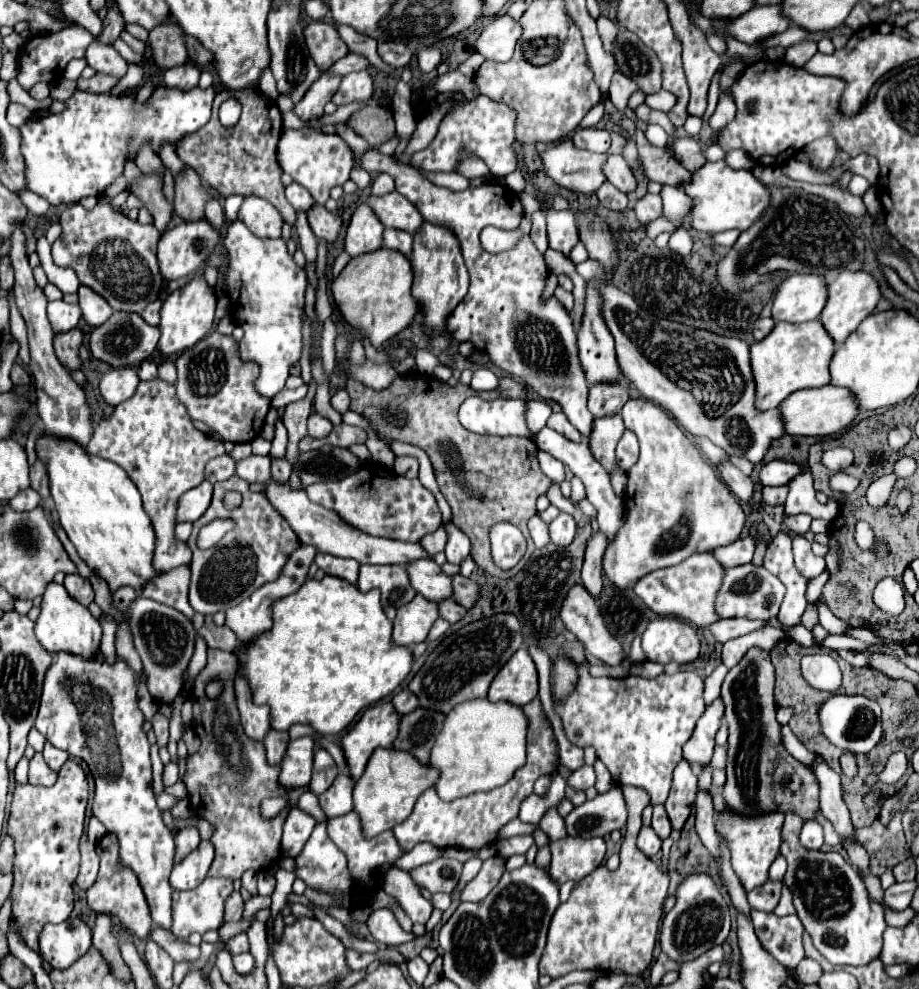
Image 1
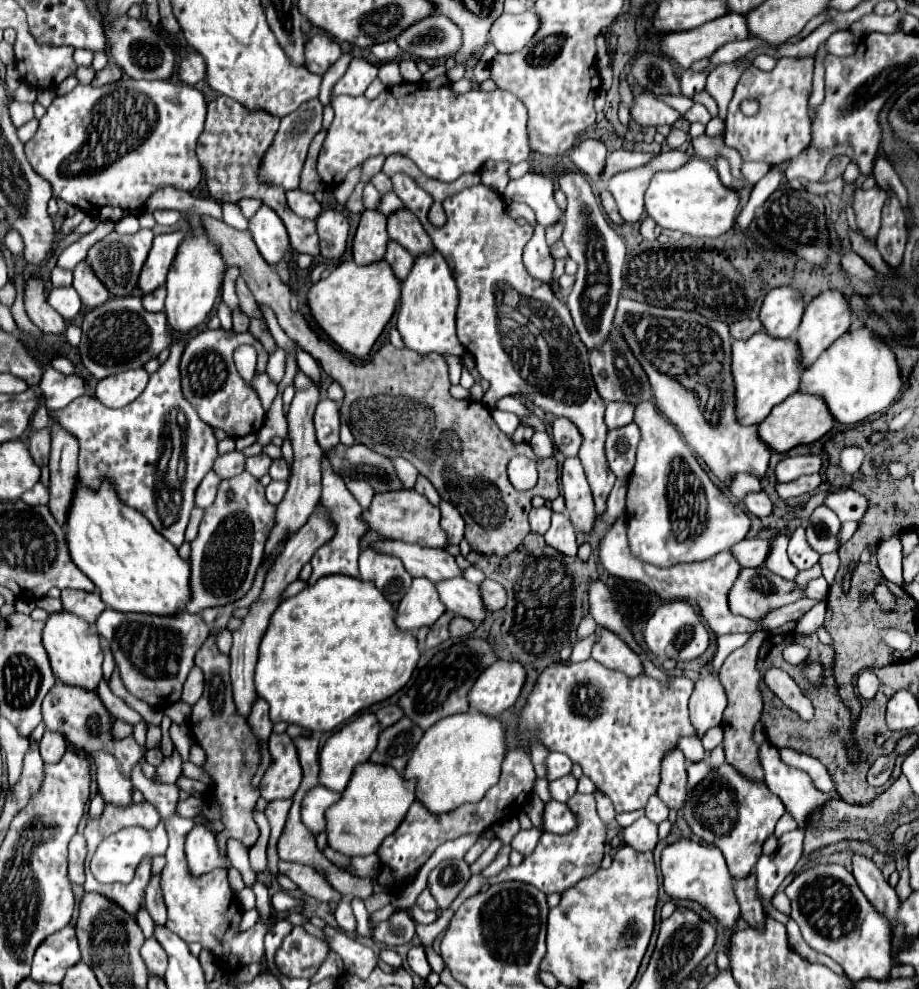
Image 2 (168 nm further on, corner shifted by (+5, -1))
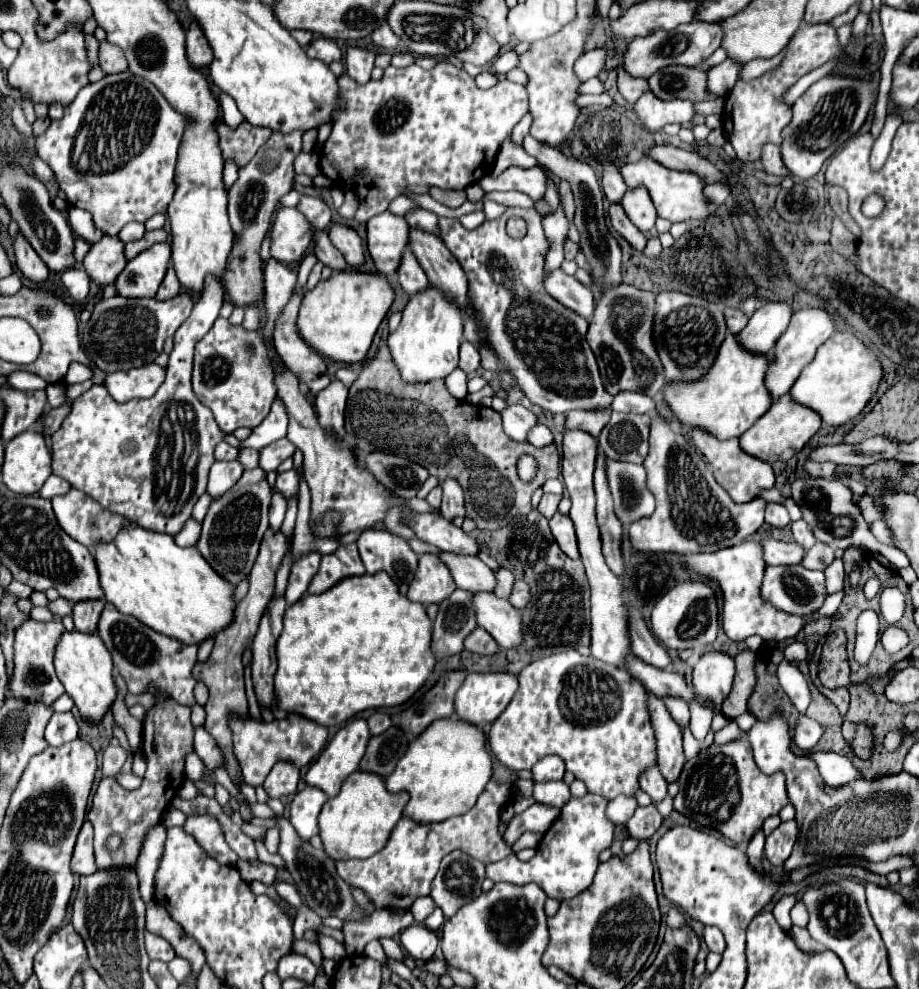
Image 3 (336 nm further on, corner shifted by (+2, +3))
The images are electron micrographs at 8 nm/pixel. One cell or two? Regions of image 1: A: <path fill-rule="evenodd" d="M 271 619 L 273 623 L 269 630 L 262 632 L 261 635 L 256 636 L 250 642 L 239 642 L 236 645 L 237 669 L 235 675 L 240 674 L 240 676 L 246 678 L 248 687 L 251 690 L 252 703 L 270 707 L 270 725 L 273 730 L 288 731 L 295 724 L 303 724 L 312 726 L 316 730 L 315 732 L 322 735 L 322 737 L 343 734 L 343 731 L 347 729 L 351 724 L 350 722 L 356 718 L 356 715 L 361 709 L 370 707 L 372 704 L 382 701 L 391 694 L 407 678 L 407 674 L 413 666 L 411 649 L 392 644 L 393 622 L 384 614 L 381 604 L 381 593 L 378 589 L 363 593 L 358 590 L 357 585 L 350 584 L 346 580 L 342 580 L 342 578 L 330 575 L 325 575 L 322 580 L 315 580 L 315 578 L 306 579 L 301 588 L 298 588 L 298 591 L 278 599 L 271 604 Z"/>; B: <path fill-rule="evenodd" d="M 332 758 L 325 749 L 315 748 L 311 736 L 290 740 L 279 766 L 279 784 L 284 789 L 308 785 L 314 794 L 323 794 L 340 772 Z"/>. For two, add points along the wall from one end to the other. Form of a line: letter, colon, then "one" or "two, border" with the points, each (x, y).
A: one
B: two, border (315, 748), (312, 772), (308, 785)

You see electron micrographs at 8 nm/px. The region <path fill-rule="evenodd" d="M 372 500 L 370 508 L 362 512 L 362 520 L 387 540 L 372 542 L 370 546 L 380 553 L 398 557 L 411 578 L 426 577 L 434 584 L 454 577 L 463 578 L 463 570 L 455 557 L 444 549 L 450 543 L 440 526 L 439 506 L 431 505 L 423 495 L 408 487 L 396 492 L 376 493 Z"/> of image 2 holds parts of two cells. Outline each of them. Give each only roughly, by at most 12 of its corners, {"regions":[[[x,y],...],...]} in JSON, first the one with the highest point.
{"regions":[[[407,487],[376,493],[370,529],[441,549],[439,506]],[[392,539],[372,542],[411,578],[463,578],[446,549]]]}

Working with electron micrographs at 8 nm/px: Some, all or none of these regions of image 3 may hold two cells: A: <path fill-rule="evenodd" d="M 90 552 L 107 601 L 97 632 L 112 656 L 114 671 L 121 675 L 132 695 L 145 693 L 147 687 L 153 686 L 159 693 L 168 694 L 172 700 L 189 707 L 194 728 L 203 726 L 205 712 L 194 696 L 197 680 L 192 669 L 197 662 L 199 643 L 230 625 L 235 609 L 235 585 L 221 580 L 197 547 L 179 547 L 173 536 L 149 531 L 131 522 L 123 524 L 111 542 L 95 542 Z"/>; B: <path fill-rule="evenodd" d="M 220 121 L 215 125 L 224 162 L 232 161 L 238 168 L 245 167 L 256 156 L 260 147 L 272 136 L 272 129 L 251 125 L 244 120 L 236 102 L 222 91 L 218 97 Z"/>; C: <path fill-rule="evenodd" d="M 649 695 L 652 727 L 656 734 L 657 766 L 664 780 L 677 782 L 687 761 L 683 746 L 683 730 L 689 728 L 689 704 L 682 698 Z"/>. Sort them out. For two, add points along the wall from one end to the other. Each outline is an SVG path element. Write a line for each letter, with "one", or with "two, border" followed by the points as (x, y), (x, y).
A: two, border (107, 604), (135, 616), (159, 632), (188, 644), (198, 644)
B: two, border (243, 120), (234, 127), (225, 121), (220, 121)
C: two, border (661, 697), (667, 713), (681, 731)

